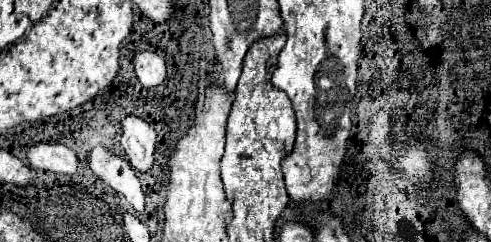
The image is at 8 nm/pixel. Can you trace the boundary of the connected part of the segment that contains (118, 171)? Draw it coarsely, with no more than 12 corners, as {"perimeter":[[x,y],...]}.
{"perimeter":[[105,147],[87,153],[89,169],[119,191],[135,213],[145,193],[129,163]]}

